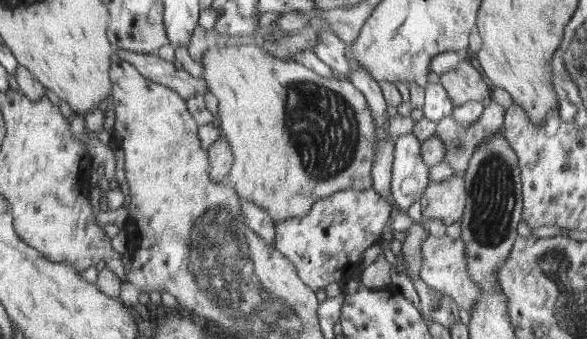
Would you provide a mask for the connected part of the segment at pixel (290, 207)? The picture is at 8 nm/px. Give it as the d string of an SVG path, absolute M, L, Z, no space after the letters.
M260 43L236 46L212 46L212 48L208 48L204 52L204 58L202 58L202 76L206 81L208 91L218 99L217 123L222 136L232 145L233 155L236 157L236 162L233 163L227 181L232 184L233 188L237 189L238 196L244 201L254 203L266 211L274 224L284 219L304 219L308 217L309 212L313 210L314 204L317 204L318 200L326 199L328 196L337 194L339 191L346 191L348 189L368 191L372 189L374 148L377 148L377 125L374 124L373 111L369 107L368 101L364 100L364 93L352 84L348 78L326 78L296 60L278 60L278 58L270 56Z

